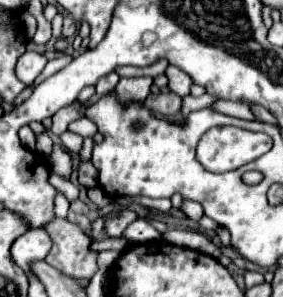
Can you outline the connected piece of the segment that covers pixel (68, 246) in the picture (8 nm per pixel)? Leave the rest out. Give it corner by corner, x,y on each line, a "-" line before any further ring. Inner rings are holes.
54,219
46,225
46,231
54,241
46,261
74,279
90,281
98,271
98,251
92,251
92,239
66,219

